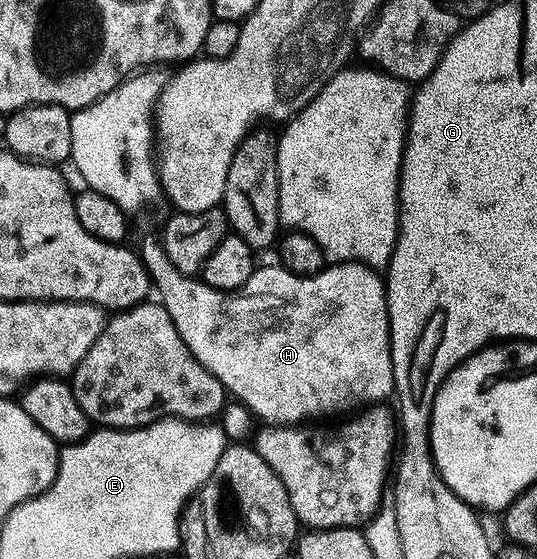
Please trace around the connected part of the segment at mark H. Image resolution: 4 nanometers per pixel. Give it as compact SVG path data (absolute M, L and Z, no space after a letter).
M155 237L145 238L139 247L141 263L149 269L149 277L153 279L156 293L161 293L160 305L164 306L166 312L171 316L179 336L183 336L183 344L211 372L225 385L226 391L233 394L238 403L241 403L252 411L262 423L269 426L296 426L308 423L308 418L325 418L328 414L345 414L360 411L362 408L372 407L374 404L384 403L384 398L392 399L395 394L395 368L393 367L393 349L391 348L391 332L389 331L389 291L387 282L378 271L369 266L361 266L357 262L343 262L330 265L328 268L316 274L313 278L300 278L291 272L287 272L279 264L254 269L251 280L238 290L216 290L208 286L203 280L189 277L179 272L175 264L165 254L162 243Z

